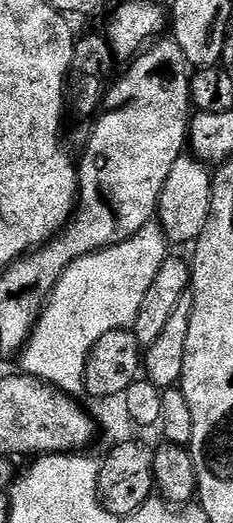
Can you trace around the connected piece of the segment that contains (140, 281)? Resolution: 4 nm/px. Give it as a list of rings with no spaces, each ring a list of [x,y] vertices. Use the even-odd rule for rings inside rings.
[[[150,223],[139,232],[136,237],[127,239],[118,245],[109,245],[105,249],[98,249],[96,253],[89,253],[86,257],[75,259],[61,272],[57,286],[49,295],[41,316],[37,318],[37,326],[33,328],[29,342],[19,354],[21,361],[20,372],[46,385],[54,385],[63,393],[79,395],[85,393],[85,368],[89,353],[107,335],[107,331],[129,329],[135,323],[139,311],[143,307],[143,299],[147,299],[147,291],[151,291],[151,283],[155,283],[155,275],[159,275],[159,267],[163,267],[166,257],[170,256],[171,245],[167,240],[160,224]]]

